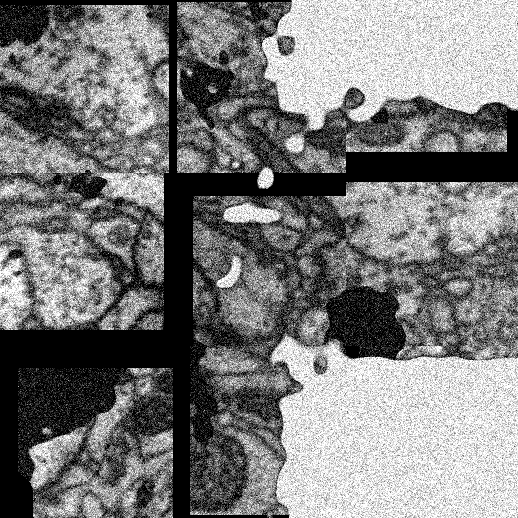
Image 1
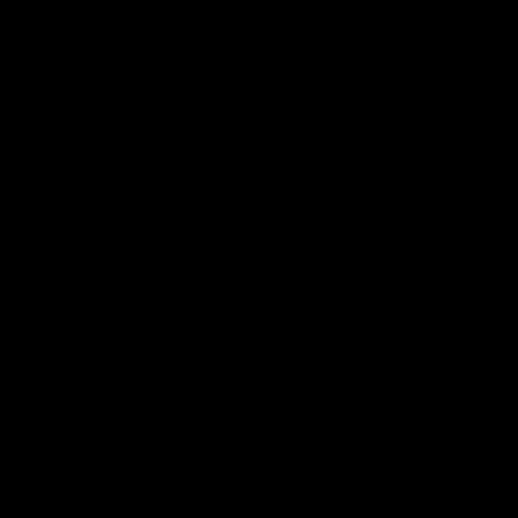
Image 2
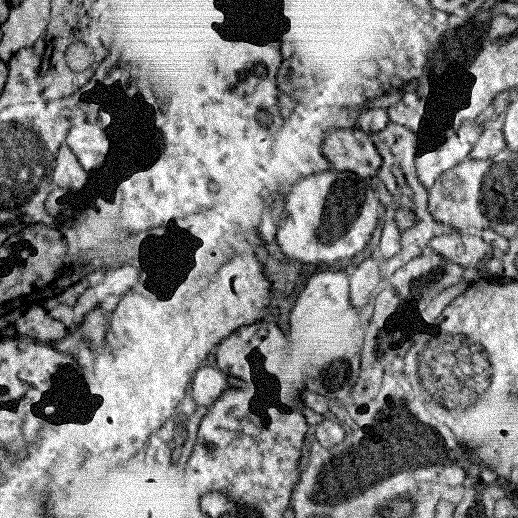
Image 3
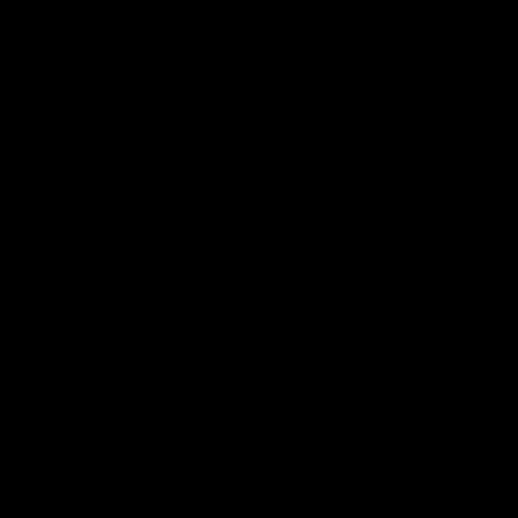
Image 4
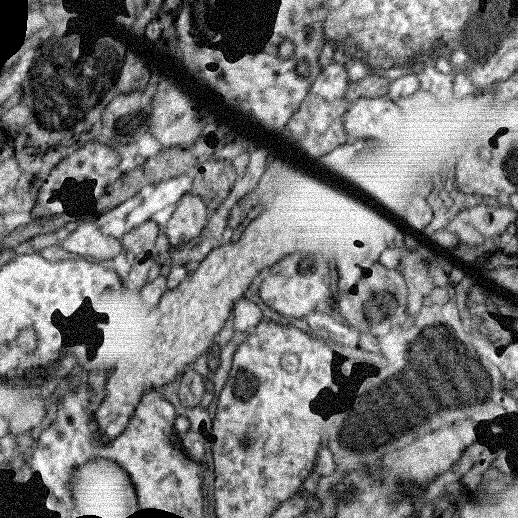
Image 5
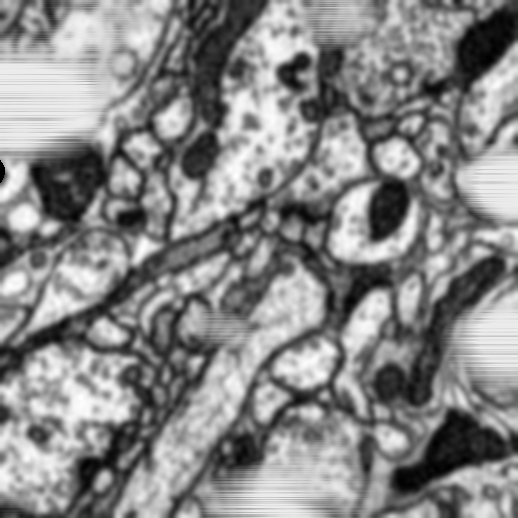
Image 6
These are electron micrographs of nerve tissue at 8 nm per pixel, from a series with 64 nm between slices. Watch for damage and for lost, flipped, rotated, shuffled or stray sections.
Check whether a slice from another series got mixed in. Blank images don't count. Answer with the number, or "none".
none

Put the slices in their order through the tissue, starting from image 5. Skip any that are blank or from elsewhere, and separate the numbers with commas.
5, 3, 6, 1

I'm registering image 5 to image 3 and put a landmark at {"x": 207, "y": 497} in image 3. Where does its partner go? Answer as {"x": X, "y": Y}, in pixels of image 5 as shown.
{"x": 240, "y": 433}

